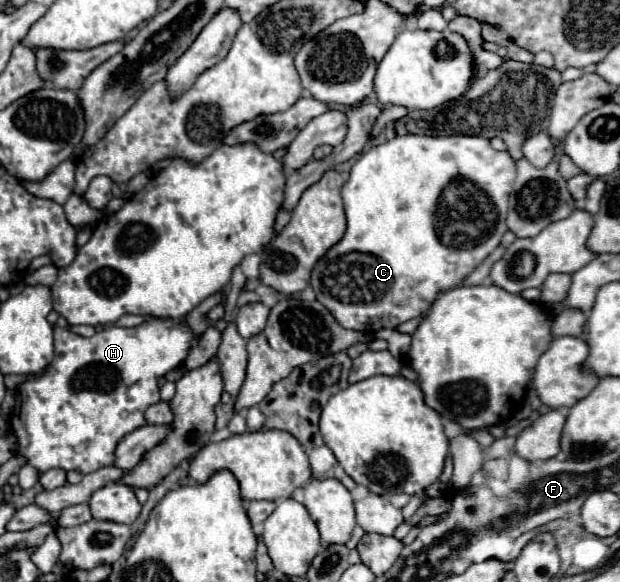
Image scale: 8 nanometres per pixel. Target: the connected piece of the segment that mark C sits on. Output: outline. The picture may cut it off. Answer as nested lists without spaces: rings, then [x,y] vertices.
[[[405,134],[405,136],[395,136],[393,140],[387,140],[379,146],[373,146],[365,154],[357,158],[357,162],[351,168],[351,176],[345,182],[341,194],[343,194],[343,204],[345,204],[345,214],[347,214],[347,232],[337,242],[313,268],[311,274],[311,288],[315,290],[317,300],[329,308],[329,312],[337,318],[337,322],[343,328],[349,330],[361,330],[361,332],[377,332],[381,328],[397,328],[399,324],[427,314],[427,310],[433,306],[437,296],[449,288],[455,288],[461,284],[465,276],[469,276],[501,242],[507,226],[507,200],[509,192],[513,188],[515,180],[515,160],[507,152],[499,152],[491,146],[487,138],[481,136],[417,136],[417,134]]]

